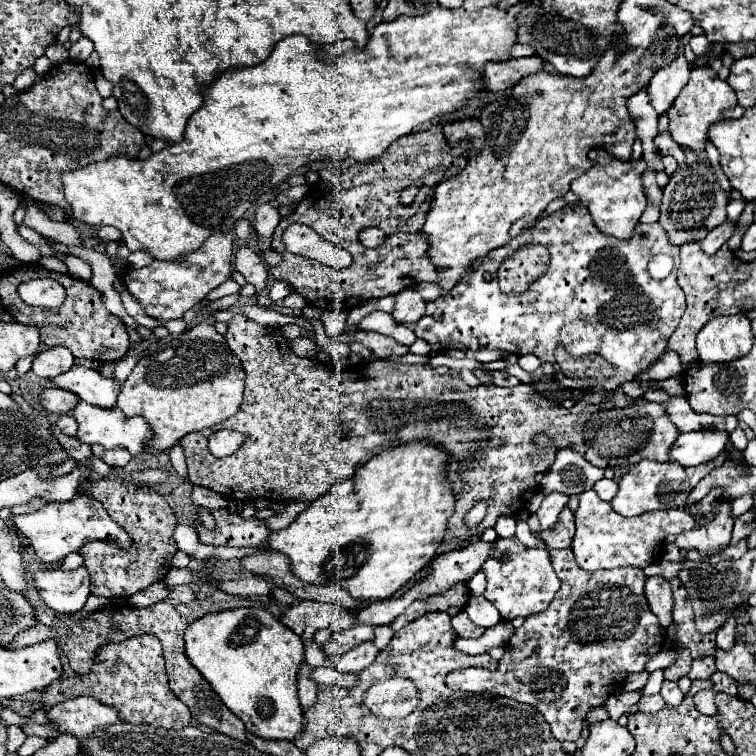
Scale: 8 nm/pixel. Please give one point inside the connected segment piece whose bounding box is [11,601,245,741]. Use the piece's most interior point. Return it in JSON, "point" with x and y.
{"point":[80,639]}

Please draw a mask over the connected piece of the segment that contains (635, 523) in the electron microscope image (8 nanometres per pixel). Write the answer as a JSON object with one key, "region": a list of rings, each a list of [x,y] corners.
{"region":[[[585,491],[579,495],[575,525],[577,533],[573,539],[573,553],[577,557],[577,563],[585,571],[597,571],[625,565],[645,569],[647,565],[661,559],[663,541],[669,533],[689,531],[695,525],[695,521],[683,509],[667,509],[643,513],[637,517],[621,517],[611,509],[607,501],[601,501],[595,491]]]}

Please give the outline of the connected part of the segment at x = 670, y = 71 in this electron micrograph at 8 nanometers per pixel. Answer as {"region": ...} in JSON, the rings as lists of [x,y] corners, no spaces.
{"region":[[[679,55],[671,65],[659,69],[651,77],[647,85],[647,95],[657,115],[665,115],[673,107],[673,101],[687,85],[687,81],[689,81],[689,63],[685,55]]]}

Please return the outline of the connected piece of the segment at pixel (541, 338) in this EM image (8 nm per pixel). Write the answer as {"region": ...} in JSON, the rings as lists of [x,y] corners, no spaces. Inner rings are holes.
{"region":[[[579,203],[567,205],[547,217],[543,217],[533,229],[521,233],[513,241],[509,241],[507,247],[495,249],[489,253],[485,261],[473,269],[459,285],[455,285],[447,295],[441,295],[433,301],[435,307],[443,309],[443,321],[435,321],[429,313],[423,315],[415,325],[415,335],[425,339],[433,349],[443,345],[453,345],[459,349],[471,349],[477,351],[481,347],[479,337],[487,337],[487,349],[499,349],[515,355],[535,355],[541,359],[541,363],[551,363],[553,373],[559,375],[561,369],[553,357],[553,349],[561,343],[571,355],[601,355],[609,363],[613,363],[619,369],[619,377],[597,381],[597,379],[569,379],[569,377],[557,377],[557,381],[567,389],[591,389],[595,385],[601,385],[605,391],[621,389],[623,383],[637,379],[643,371],[649,369],[651,363],[655,363],[663,351],[667,349],[667,341],[673,335],[673,331],[679,325],[679,319],[685,313],[685,293],[677,285],[677,267],[679,267],[679,247],[671,245],[667,239],[665,229],[659,223],[641,223],[635,227],[633,237],[627,241],[607,237],[599,233],[599,229],[593,225],[589,211],[581,207]],[[525,245],[545,245],[551,253],[551,265],[549,271],[539,277],[529,291],[513,297],[505,295],[499,289],[497,283],[497,269],[499,265],[509,259],[515,251],[519,251]],[[657,253],[669,253],[675,259],[675,269],[669,277],[663,281],[657,281],[649,275],[647,263]],[[485,273],[491,275],[491,281],[485,281]]]}

